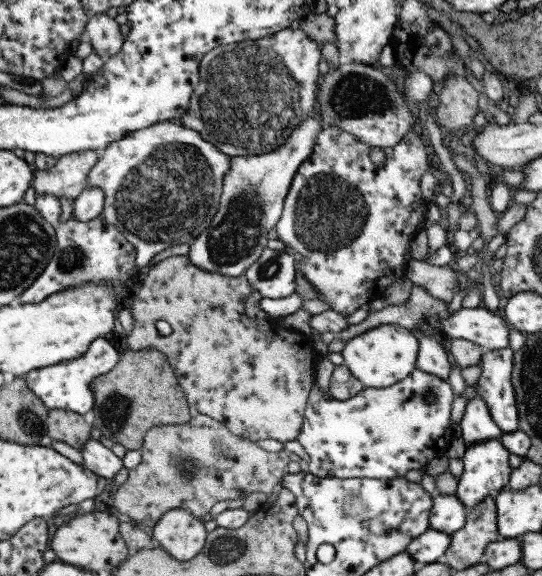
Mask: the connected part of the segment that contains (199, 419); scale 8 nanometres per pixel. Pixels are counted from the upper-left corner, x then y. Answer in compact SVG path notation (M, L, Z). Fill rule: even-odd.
M194 413L191 421L185 424L178 425L161 425L150 428L145 432L144 440L140 449L142 453L142 460L136 468L129 470L128 479L124 485L119 486L119 490L115 493L113 512L124 514L136 520L138 524L143 525L145 528L150 530L159 521L159 518L166 512L172 509L185 509L192 513L195 517L200 519L207 519L211 507L219 501L235 501L237 499L245 500L247 496L255 492L263 492L270 496L272 493L277 493L282 489L282 477L288 473L287 464L293 459L292 455L289 454L285 449L279 452L269 452L263 450L254 441L245 439L235 435L233 432L229 432L225 425L218 423L215 419L211 419L208 416Z

